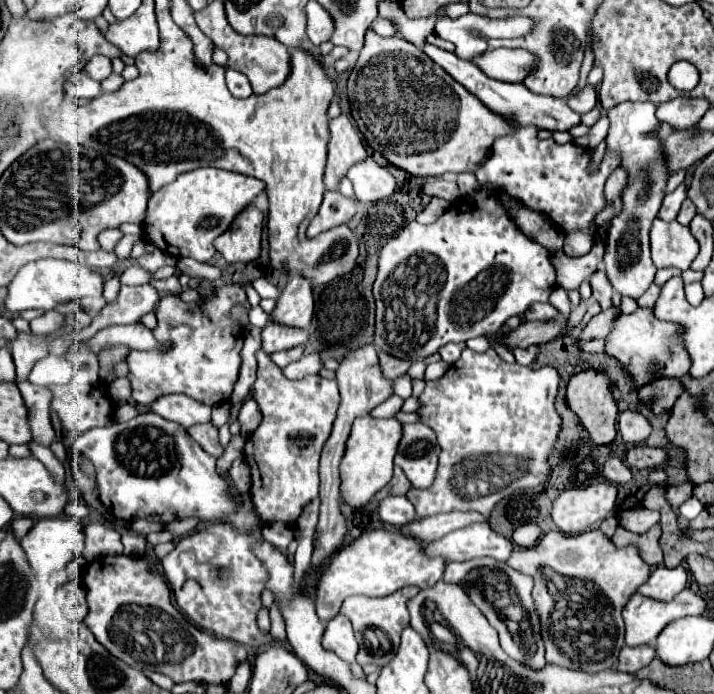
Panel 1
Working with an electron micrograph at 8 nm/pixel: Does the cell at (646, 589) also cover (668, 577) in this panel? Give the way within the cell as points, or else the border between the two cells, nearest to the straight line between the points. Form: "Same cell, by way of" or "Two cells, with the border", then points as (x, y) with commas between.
Same cell, by way of (647, 590)

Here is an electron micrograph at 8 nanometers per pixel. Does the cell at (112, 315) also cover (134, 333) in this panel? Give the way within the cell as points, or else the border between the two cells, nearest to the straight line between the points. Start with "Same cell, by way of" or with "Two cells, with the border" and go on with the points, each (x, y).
Two cells, with the border (85, 343), (97, 332), (103, 331), (105, 328), (140, 323)

